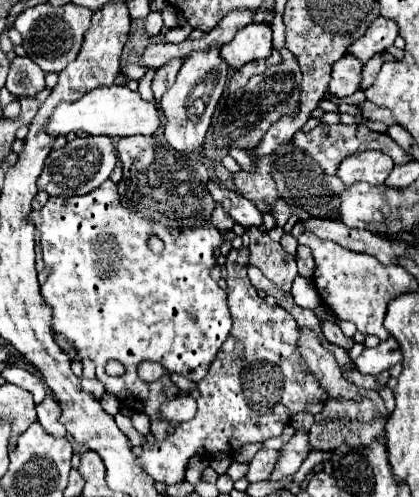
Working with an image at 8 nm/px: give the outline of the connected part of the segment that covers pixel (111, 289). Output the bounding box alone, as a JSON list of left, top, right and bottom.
[30,180,232,418]

